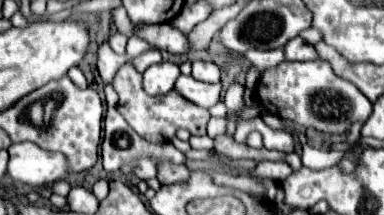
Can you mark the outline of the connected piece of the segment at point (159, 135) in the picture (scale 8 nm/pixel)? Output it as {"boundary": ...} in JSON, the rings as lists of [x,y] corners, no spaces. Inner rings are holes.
{"boundary":[[[128,60],[114,76],[112,82],[114,90],[120,96],[118,102],[118,112],[124,116],[124,120],[138,132],[142,134],[142,138],[156,142],[156,144],[164,144],[170,142],[170,138],[174,138],[178,128],[186,128],[190,130],[191,135],[203,136],[207,134],[206,124],[210,120],[210,114],[206,108],[198,108],[192,102],[186,102],[186,98],[182,98],[182,94],[178,94],[176,90],[170,90],[170,94],[152,98],[142,90],[142,74],[134,68],[132,60]]]}

